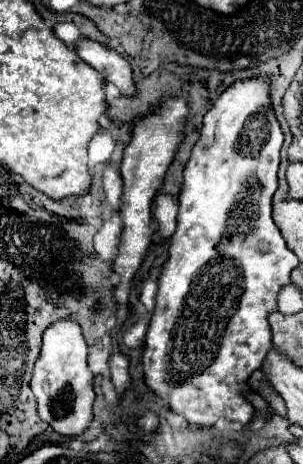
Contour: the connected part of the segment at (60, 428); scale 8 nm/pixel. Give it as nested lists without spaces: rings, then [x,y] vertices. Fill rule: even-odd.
[[[58,319],[44,331],[42,351],[38,355],[34,373],[32,373],[32,393],[36,395],[38,415],[46,421],[56,433],[64,437],[76,437],[86,431],[92,421],[92,403],[94,403],[94,389],[90,385],[92,373],[88,369],[88,349],[86,339],[82,335],[80,325],[70,319]]]

